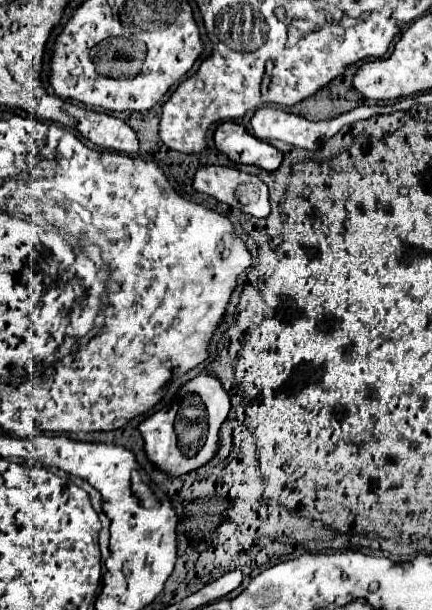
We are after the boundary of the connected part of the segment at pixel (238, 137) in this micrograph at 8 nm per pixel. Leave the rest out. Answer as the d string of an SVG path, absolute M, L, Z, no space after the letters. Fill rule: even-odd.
M224 121L216 129L214 143L234 163L256 165L266 171L276 171L282 163L282 151L278 151L272 143L250 135L244 125L234 121Z

